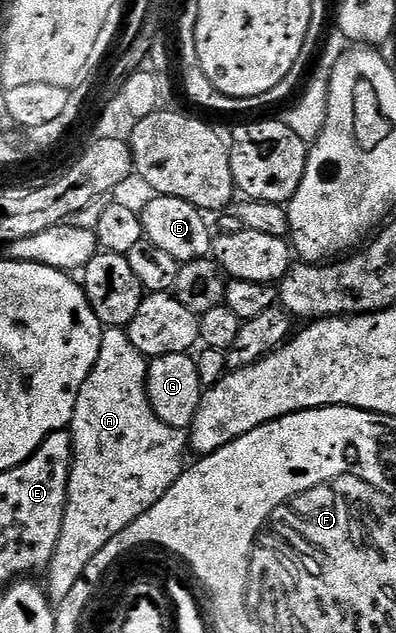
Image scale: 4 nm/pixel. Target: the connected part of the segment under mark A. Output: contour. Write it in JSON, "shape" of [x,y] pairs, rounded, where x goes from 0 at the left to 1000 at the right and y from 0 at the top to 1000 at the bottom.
{"shape":[[[265,520],[253,539],[247,569],[217,594],[217,607],[197,619],[197,638],[187,638],[187,657],[177,684],[182,687],[182,744],[172,754],[172,795],[157,828],[157,847],[146,853],[146,866],[136,866],[136,878],[116,902],[116,937],[124,951],[146,954],[179,935],[197,916],[217,904],[217,891],[227,891],[250,870],[298,840],[308,840],[348,815],[359,815],[412,787],[412,780],[432,771],[470,741],[465,716],[480,711],[480,692],[449,676],[429,676],[429,670],[409,670],[389,651],[374,630],[374,575],[338,543],[328,543],[321,520]]]}

